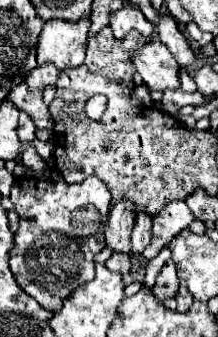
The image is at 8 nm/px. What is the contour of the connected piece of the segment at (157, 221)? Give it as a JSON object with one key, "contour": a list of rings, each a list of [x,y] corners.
{"contour":[[[170,201],[152,221],[152,243],[144,251],[146,259],[156,257],[156,251],[160,251],[166,243],[172,241],[174,235],[178,235],[182,229],[190,229],[190,223],[196,217],[190,213],[186,201]]]}

